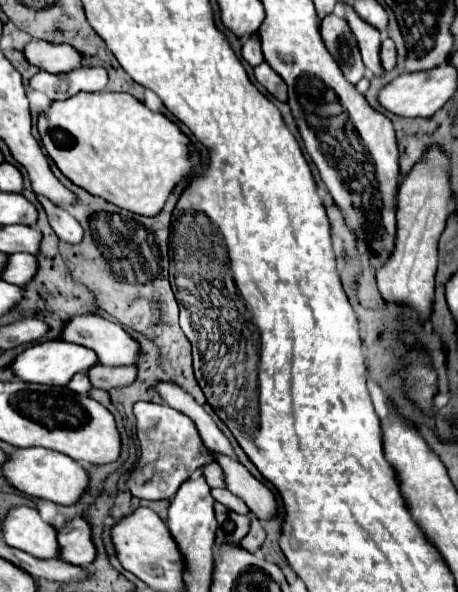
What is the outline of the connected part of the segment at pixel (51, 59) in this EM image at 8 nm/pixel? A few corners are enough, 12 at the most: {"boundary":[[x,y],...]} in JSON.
{"boundary":[[31,40],[29,64],[49,74],[71,72],[81,54],[67,44]]}

